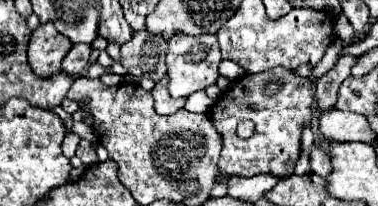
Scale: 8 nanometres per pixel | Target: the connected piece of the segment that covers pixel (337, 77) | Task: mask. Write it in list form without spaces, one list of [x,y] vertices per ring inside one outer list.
[[[344,58],[344,62],[338,62],[326,76],[322,76],[316,82],[316,102],[320,110],[330,110],[336,104],[336,94],[340,84],[350,76],[350,68],[358,58]]]

